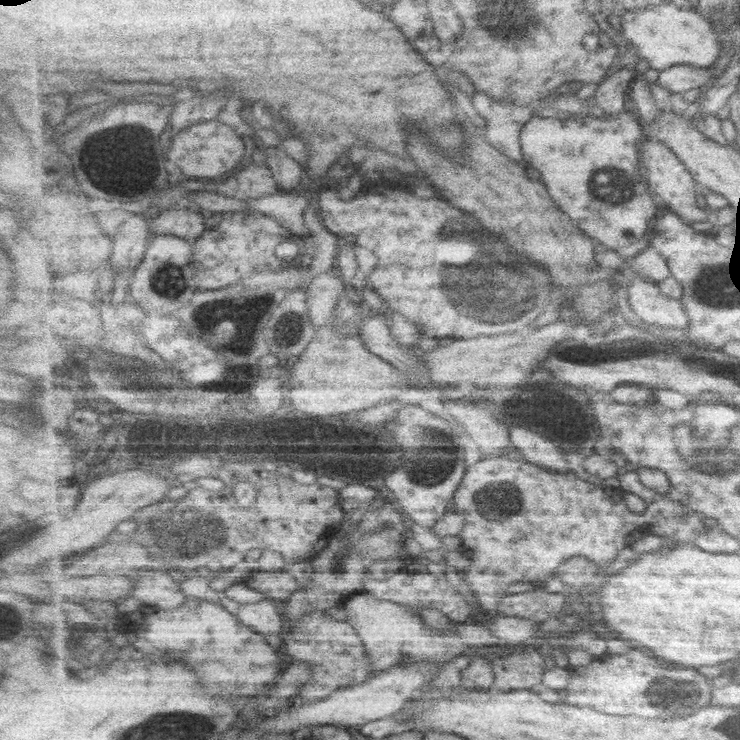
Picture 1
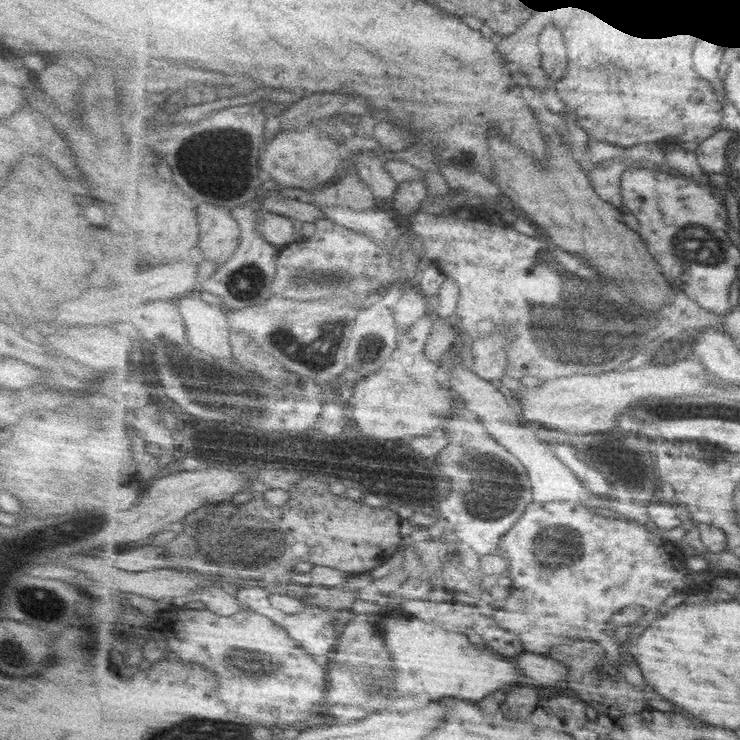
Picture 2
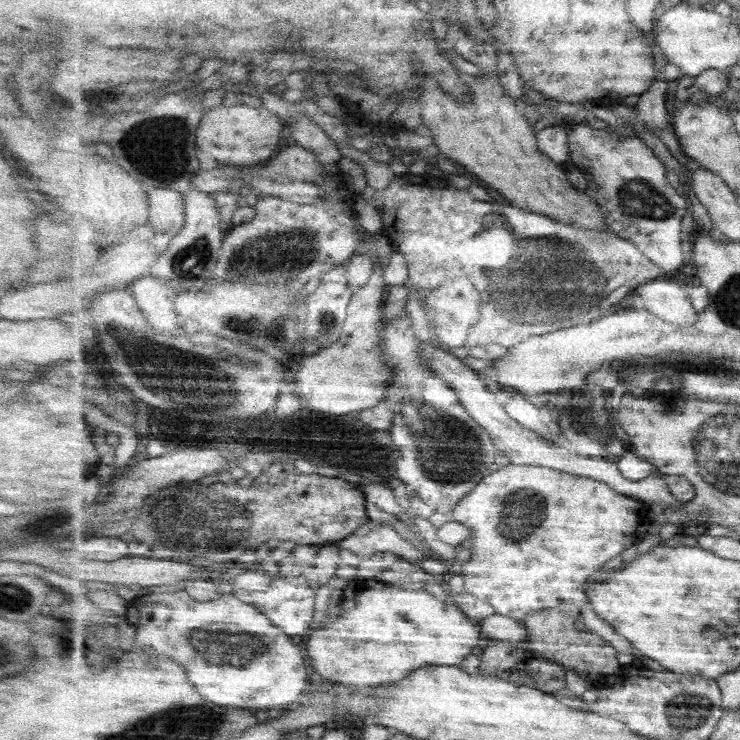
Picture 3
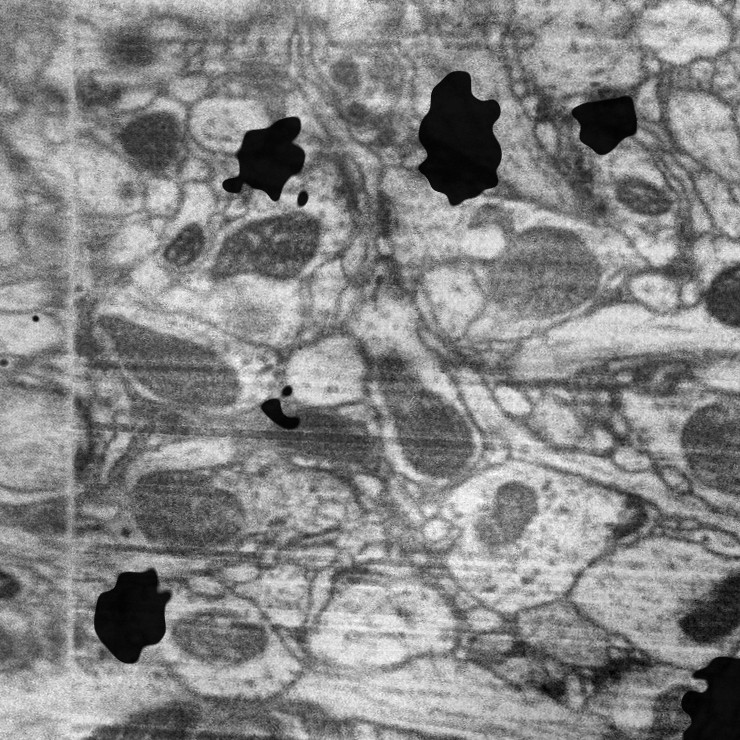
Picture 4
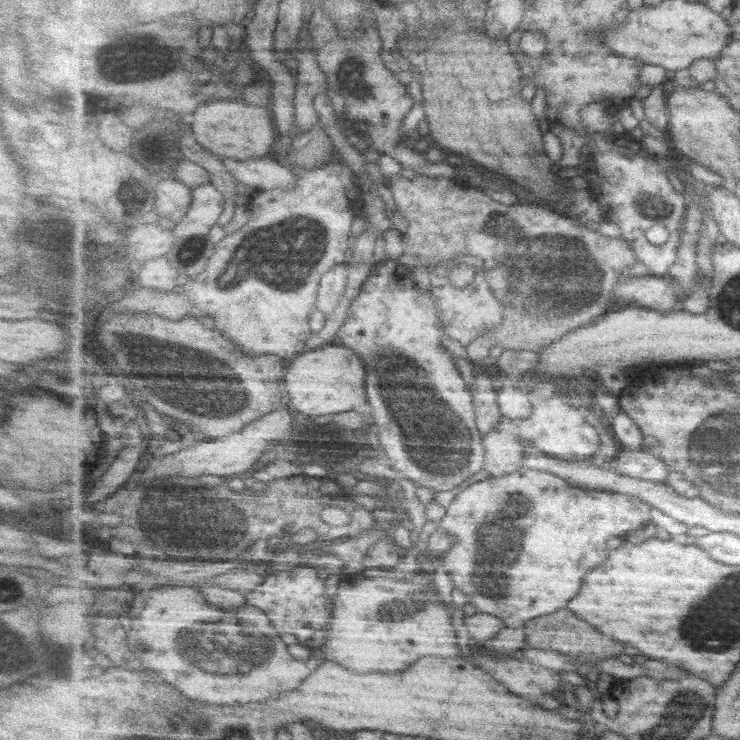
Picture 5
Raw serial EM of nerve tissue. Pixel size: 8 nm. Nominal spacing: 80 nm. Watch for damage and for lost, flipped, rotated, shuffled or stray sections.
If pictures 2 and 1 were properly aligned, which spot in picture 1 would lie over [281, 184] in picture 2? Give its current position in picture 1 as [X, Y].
[186, 174]

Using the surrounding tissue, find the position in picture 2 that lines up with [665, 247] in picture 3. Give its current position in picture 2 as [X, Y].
[716, 295]

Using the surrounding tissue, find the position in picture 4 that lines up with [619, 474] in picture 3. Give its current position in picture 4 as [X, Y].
[612, 468]

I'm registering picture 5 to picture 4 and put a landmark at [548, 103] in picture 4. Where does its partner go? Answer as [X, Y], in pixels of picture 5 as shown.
[553, 110]

